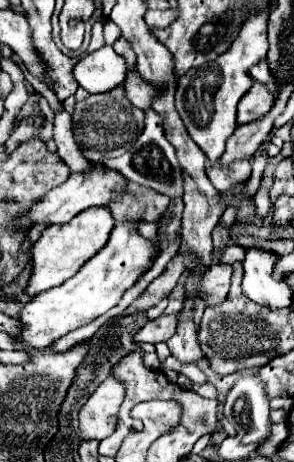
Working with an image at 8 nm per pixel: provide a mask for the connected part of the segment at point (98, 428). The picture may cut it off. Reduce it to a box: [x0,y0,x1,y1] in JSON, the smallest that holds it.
[78,378,124,442]

